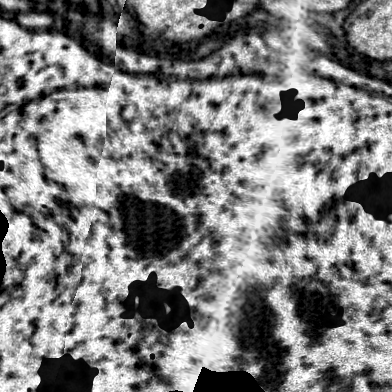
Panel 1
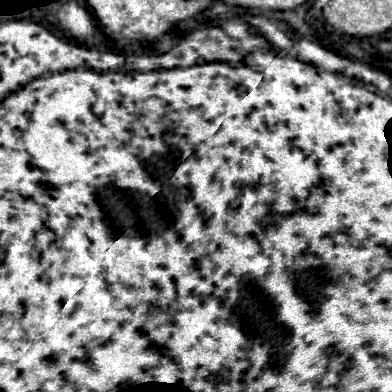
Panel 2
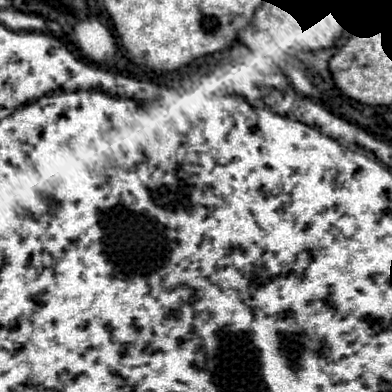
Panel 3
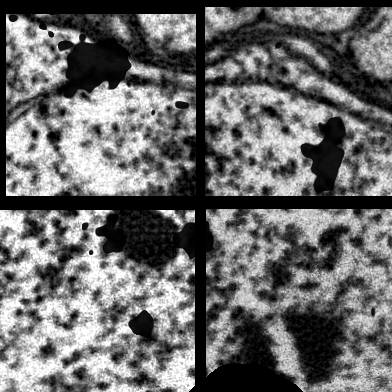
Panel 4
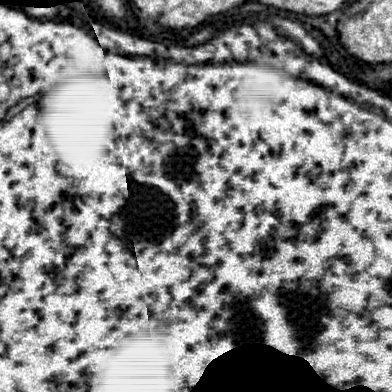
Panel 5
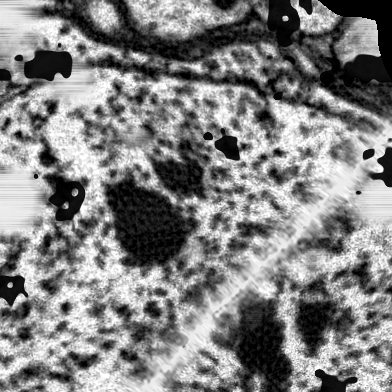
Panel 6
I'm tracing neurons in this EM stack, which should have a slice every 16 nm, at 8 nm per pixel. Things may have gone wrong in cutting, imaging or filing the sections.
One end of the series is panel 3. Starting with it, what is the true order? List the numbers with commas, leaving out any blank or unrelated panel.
3, 6, 2, 1, 5, 4

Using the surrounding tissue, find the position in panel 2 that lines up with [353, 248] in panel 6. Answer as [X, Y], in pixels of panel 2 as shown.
[331, 211]

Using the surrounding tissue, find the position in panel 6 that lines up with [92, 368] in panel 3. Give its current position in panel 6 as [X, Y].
[104, 352]

